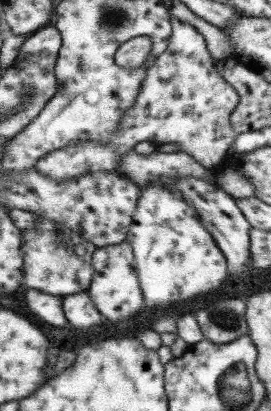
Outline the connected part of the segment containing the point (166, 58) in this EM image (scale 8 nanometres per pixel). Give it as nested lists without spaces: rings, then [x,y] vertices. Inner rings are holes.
[[[170,16],[170,24],[171,35],[165,51],[160,53],[146,67],[146,74],[140,83],[133,105],[121,116],[118,128],[112,138],[106,143],[83,140],[43,155],[34,166],[41,173],[41,176],[47,175],[47,178],[59,181],[77,178],[90,171],[115,170],[119,165],[119,157],[123,157],[125,151],[132,150],[135,144],[139,142],[153,142],[161,146],[163,144],[175,144],[177,152],[187,153],[187,156],[193,157],[199,165],[203,165],[207,169],[211,165],[218,165],[219,161],[222,161],[237,134],[231,127],[228,117],[238,102],[238,95],[216,72],[214,68],[215,61],[206,48],[207,43],[203,36],[195,31],[191,24],[181,23],[173,16]]]

